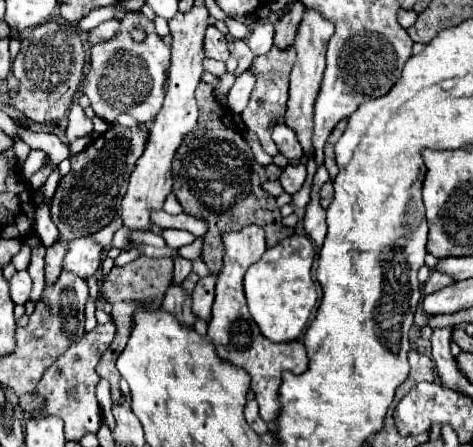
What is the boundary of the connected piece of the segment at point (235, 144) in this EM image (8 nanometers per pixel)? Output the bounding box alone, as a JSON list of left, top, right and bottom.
[173,84,293,274]

